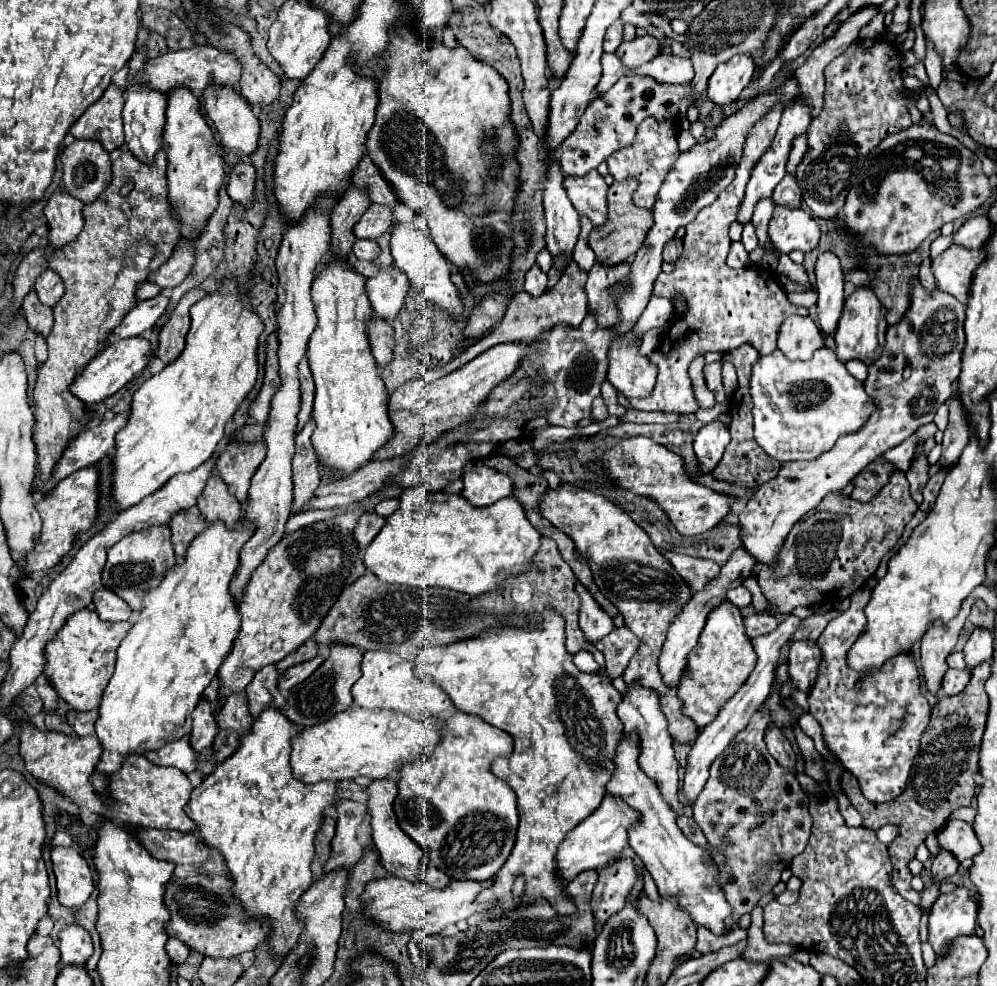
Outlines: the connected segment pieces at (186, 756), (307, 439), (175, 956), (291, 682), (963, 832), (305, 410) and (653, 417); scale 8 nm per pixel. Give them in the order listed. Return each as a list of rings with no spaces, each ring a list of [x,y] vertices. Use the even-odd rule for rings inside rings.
[[[185,736],[181,740],[167,742],[165,746],[151,750],[151,752],[145,752],[143,756],[157,766],[173,766],[185,774],[189,774],[197,768],[197,760],[195,760],[197,752],[189,746],[189,736]]]
[[[313,418],[307,422],[307,426],[297,434],[295,442],[295,456],[293,456],[293,510],[301,510],[309,498],[313,498],[317,486],[321,484],[319,474],[319,458],[311,444],[311,434],[315,430]]]
[[[169,938],[167,944],[165,944],[165,950],[167,950],[169,960],[171,960],[173,964],[185,962],[187,956],[189,956],[189,952],[191,952],[191,950],[189,950],[181,940],[177,940],[177,938]]]
[[[315,656],[313,660],[307,660],[307,662],[301,662],[301,664],[289,668],[285,672],[285,676],[279,680],[279,688],[281,690],[291,690],[295,684],[303,682],[305,678],[309,678],[321,664],[323,664],[323,658],[321,656]]]
[[[949,820],[937,832],[937,844],[941,850],[949,850],[959,862],[973,858],[981,852],[981,844],[971,828],[971,824],[963,820]]]
[[[307,356],[299,362],[299,378],[301,378],[301,410],[297,414],[297,418],[299,418],[297,430],[301,430],[305,426],[305,422],[311,418],[313,398],[315,398],[315,382],[313,382],[313,376],[311,376]]]
[[[617,393],[618,402],[627,408],[627,413],[620,417],[621,421],[633,423],[658,423],[669,424],[679,421],[680,414],[677,413],[663,413],[663,412],[647,412],[633,409],[625,396]]]

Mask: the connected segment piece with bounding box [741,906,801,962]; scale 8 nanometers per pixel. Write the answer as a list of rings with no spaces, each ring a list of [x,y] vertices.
[[[757,906],[753,912],[751,912],[751,928],[749,928],[749,936],[747,936],[747,948],[745,948],[745,954],[741,956],[743,960],[749,960],[749,962],[769,962],[771,958],[779,958],[779,956],[791,956],[793,952],[801,950],[801,948],[795,948],[791,944],[769,944],[765,938],[763,938],[763,910]]]

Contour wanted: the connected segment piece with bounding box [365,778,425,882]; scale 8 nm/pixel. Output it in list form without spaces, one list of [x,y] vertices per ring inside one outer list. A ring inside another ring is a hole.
[[[391,778],[373,780],[365,788],[365,792],[367,792],[365,806],[367,806],[367,814],[369,814],[371,838],[373,838],[373,844],[377,846],[377,850],[381,854],[383,866],[393,876],[399,876],[399,878],[407,878],[411,882],[417,882],[419,880],[419,868],[421,868],[421,862],[425,858],[425,852],[423,852],[421,846],[415,846],[415,842],[397,824],[397,818],[393,814],[393,800],[397,796],[397,784],[395,784],[395,780],[391,780]]]

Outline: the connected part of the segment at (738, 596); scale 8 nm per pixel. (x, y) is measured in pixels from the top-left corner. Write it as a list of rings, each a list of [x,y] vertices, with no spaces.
[[[739,586],[727,592],[727,600],[731,600],[737,608],[747,608],[751,606],[751,592],[745,586]]]

